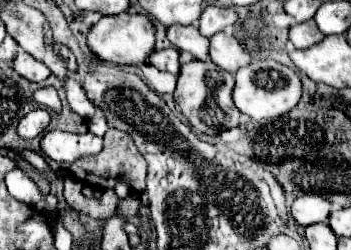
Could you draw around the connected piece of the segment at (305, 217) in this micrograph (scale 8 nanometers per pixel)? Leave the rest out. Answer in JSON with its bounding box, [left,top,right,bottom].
[291,194,331,226]

